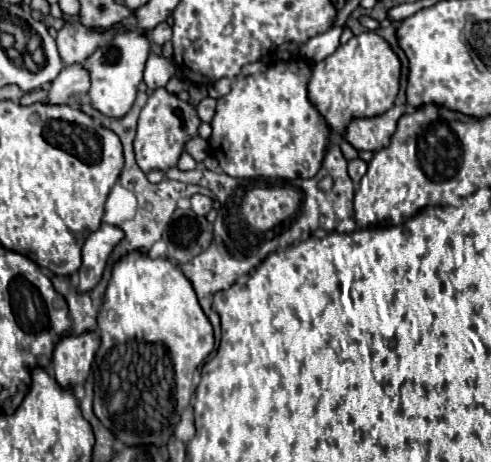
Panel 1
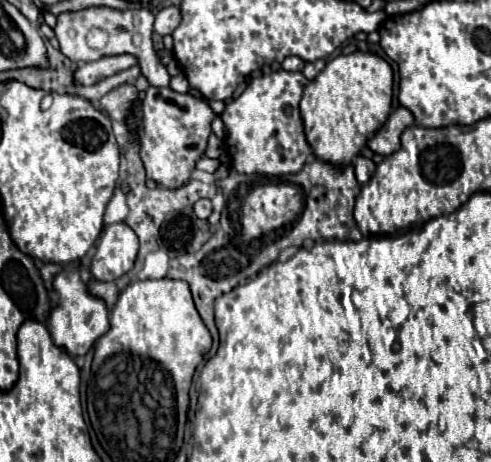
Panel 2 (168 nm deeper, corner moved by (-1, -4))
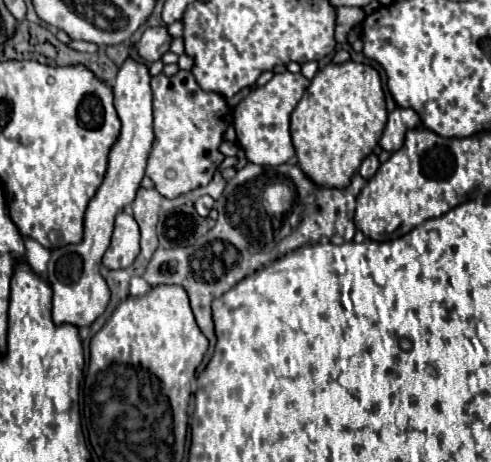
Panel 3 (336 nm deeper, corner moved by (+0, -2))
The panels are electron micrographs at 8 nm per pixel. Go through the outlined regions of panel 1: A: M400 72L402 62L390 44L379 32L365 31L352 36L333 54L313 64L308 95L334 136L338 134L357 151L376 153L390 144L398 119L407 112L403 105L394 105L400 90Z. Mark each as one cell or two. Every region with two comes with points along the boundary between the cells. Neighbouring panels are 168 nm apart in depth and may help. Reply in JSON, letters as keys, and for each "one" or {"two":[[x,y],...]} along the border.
{"A":{"two":[[393,105],[377,115],[355,117],[345,127],[341,137]]}}

